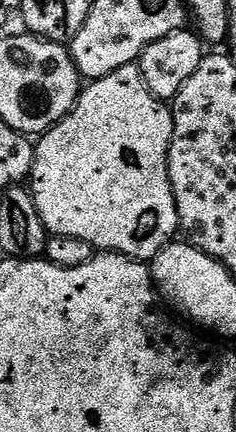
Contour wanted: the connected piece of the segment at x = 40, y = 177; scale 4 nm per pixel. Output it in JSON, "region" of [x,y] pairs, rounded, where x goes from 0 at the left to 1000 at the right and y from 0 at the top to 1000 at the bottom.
{"region":[[[589,150],[521,153],[483,167],[466,167],[466,176],[432,176],[377,188],[343,206],[339,229],[322,236],[322,248],[263,280],[229,287],[208,301],[165,313],[144,338],[127,447],[144,472],[161,481],[161,500],[178,509],[191,532],[203,535],[208,544],[233,549],[242,542],[254,551],[309,551],[322,560],[360,560],[364,567],[394,569],[394,581],[407,583],[525,588],[538,597],[572,597],[585,606],[640,609],[644,600],[669,593],[669,583],[750,549],[763,530],[754,481],[746,479],[737,444],[712,405],[712,354],[720,352],[733,315],[737,278],[729,275],[716,238],[653,225],[636,213],[636,204],[619,204],[619,185],[602,176]]]}

